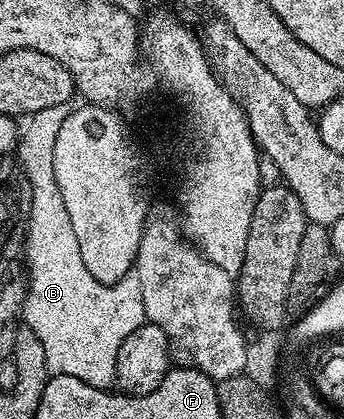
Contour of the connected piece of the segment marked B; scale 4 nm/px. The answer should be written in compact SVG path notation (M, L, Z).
M71 102L56 104L54 108L41 108L41 112L30 115L27 123L19 126L17 139L17 161L25 172L31 189L31 211L27 217L27 236L25 239L25 258L27 254L27 299L21 307L25 315L26 329L32 330L41 340L42 346L50 351L55 338L55 330L63 334L75 334L79 337L80 350L71 358L71 366L62 366L52 361L49 366L51 374L61 376L77 376L77 380L85 380L85 384L110 387L115 382L115 365L117 352L121 344L125 344L125 336L133 332L145 321L143 301L141 300L141 284L128 276L120 282L99 282L89 276L89 268L85 268L85 260L81 260L81 248L77 244L77 236L73 233L73 220L69 220L69 212L65 208L65 200L61 200L61 188L57 188L57 172L53 172L53 147L57 145L57 132L61 132L61 124L71 115Z

